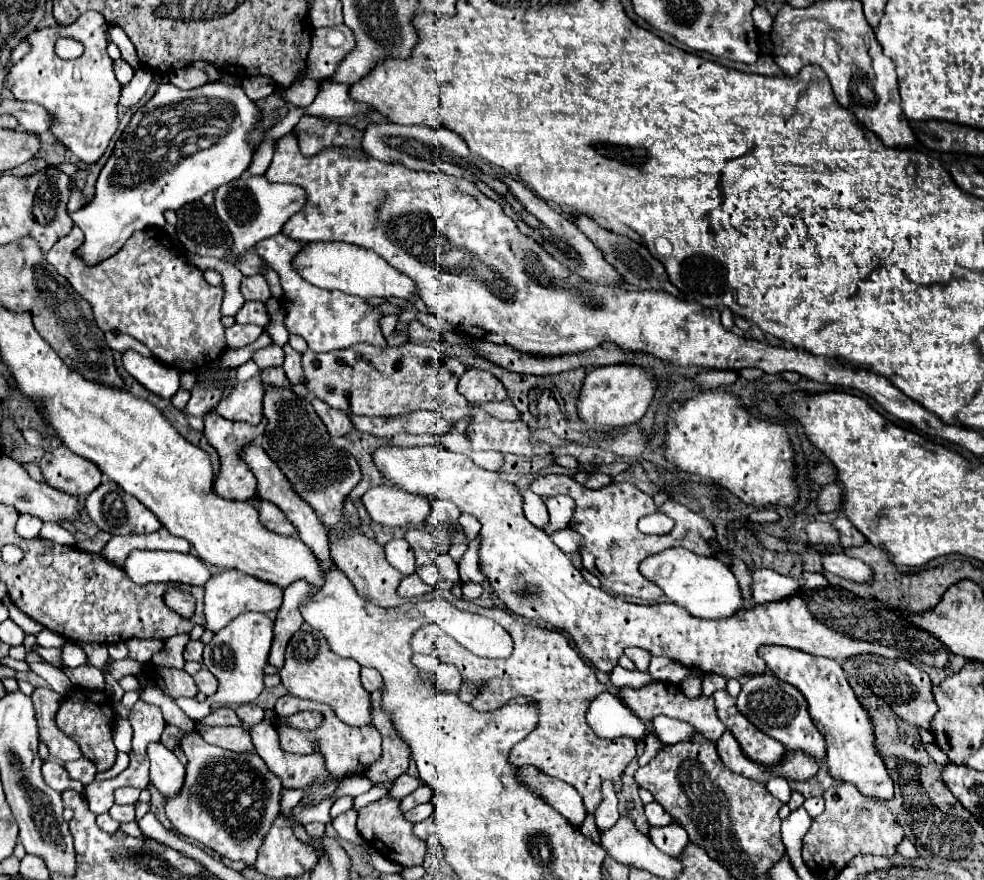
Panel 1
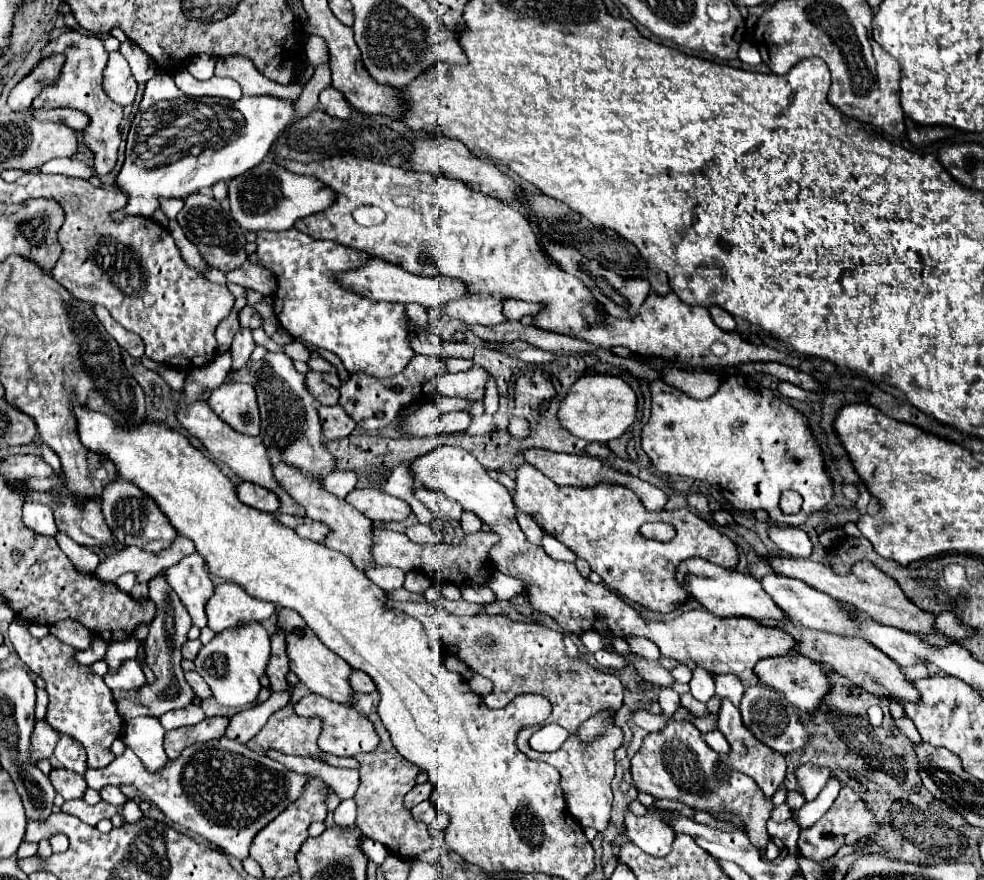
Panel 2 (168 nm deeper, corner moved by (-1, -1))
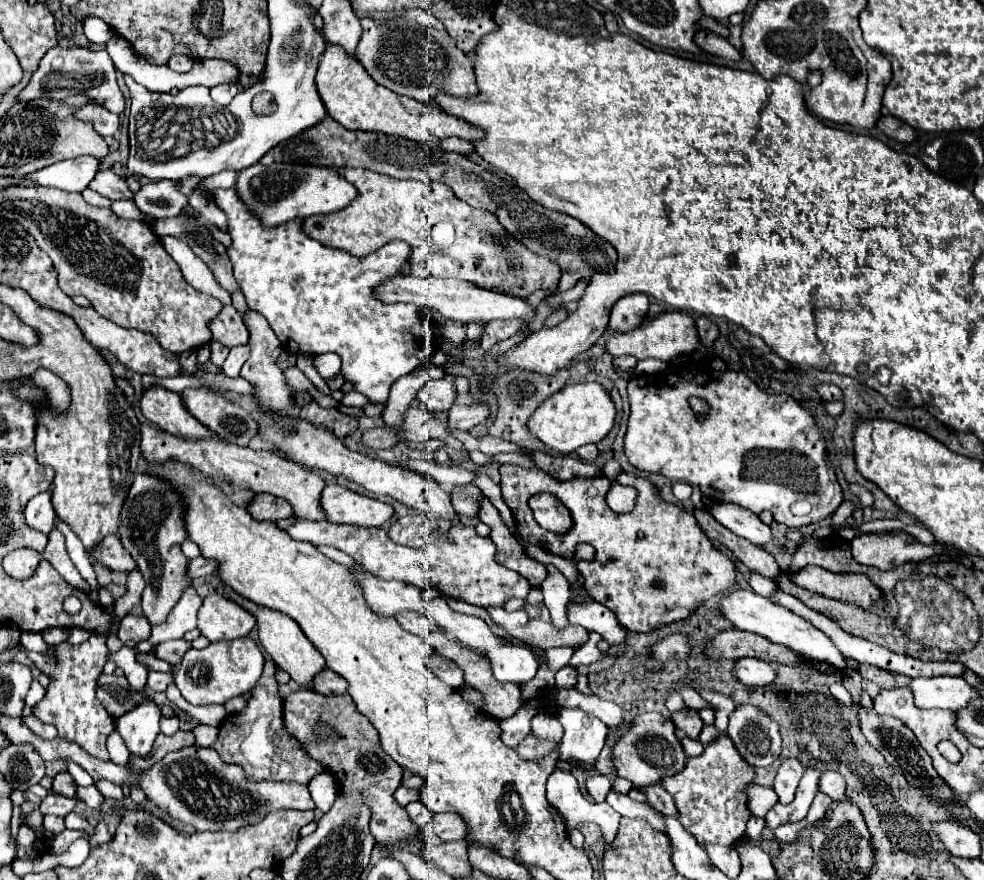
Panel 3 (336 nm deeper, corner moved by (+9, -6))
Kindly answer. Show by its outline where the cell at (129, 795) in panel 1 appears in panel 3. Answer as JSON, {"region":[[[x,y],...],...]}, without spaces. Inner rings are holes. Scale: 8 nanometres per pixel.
{"region":[[[87,786],[87,788],[79,788],[77,790],[77,798],[79,800],[83,800],[89,808],[99,808],[101,804],[103,804],[103,796],[101,796],[101,792],[97,790],[97,786]]]}

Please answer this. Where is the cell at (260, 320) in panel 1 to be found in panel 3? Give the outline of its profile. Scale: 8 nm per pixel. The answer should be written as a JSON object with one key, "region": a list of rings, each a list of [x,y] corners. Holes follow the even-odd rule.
{"region":[[[223,306],[223,310],[211,322],[209,328],[213,332],[213,338],[225,344],[227,348],[233,348],[237,344],[247,344],[247,338],[249,338],[247,326],[233,306]]]}

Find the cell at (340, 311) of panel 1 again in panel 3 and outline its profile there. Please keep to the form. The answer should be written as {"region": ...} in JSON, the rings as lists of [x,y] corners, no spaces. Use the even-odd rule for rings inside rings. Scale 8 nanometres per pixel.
{"region":[[[233,188],[213,190],[211,198],[227,214],[229,236],[233,240],[227,254],[235,270],[235,280],[247,298],[247,306],[259,312],[273,326],[275,336],[281,340],[281,346],[287,352],[309,356],[325,352],[339,354],[343,362],[343,380],[351,382],[355,390],[367,396],[371,402],[387,402],[391,384],[401,376],[413,372],[419,364],[427,360],[425,350],[421,350],[421,344],[415,338],[415,334],[421,330],[419,308],[401,302],[383,304],[373,296],[373,288],[377,284],[401,272],[401,266],[409,256],[409,244],[393,240],[365,258],[355,258],[353,254],[345,254],[345,250],[327,248],[317,240],[305,236],[301,230],[303,220],[291,220],[275,228],[263,228],[259,220],[241,204]]]}

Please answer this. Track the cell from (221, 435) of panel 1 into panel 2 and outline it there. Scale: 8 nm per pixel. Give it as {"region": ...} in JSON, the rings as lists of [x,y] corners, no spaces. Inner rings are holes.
{"region":[[[247,481],[237,487],[237,495],[245,505],[255,507],[255,509],[265,511],[265,513],[275,513],[275,511],[279,511],[279,505],[281,505],[281,501],[275,493],[267,491],[261,485],[253,485]]]}

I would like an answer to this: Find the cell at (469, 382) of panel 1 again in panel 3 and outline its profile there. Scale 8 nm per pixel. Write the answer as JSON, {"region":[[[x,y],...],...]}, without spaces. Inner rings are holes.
{"region":[[[441,378],[441,380],[429,380],[419,390],[419,402],[429,408],[431,412],[447,412],[457,398],[453,380]]]}

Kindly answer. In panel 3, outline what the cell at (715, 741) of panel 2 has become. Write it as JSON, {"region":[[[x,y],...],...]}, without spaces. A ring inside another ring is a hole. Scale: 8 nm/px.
{"region":[[[683,738],[681,744],[683,744],[687,756],[699,756],[699,754],[703,754],[703,750],[705,750],[705,746],[703,746],[699,740],[693,740],[693,738]]]}

